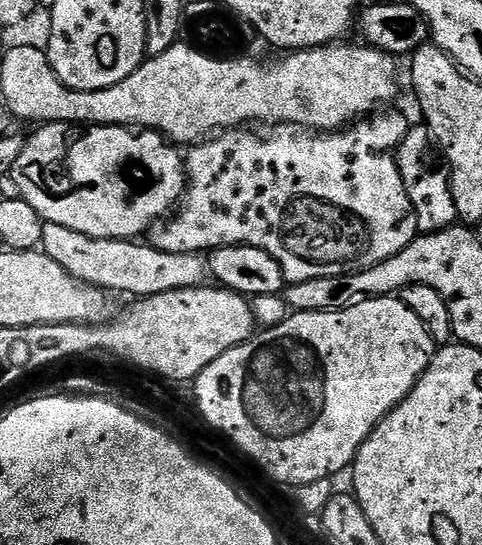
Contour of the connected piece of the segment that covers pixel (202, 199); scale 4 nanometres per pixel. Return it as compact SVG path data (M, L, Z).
M373 113L339 131L313 131L311 129L276 129L273 135L263 139L255 135L252 129L224 129L203 141L197 142L192 151L184 159L186 190L179 200L180 212L167 221L160 221L151 228L153 248L166 253L211 253L217 247L233 247L234 245L250 245L254 249L262 249L282 265L282 273L288 283L314 281L314 277L338 277L349 275L355 271L365 271L406 249L416 240L416 214L410 205L410 197L406 193L406 185L402 181L402 173L398 173L396 164L396 147L404 141L404 135L410 130L400 115L380 115Z

